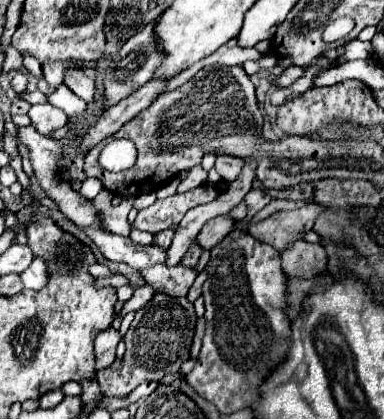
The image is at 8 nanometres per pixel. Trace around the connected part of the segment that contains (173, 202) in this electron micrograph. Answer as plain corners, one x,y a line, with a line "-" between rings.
203,184
185,194
175,194
175,196
157,200
153,206
149,206
137,214
133,228
145,230
149,234
157,234
167,228
175,228
181,222
181,218
187,214
187,210
191,210
199,204
207,204
215,198
217,198
215,186

